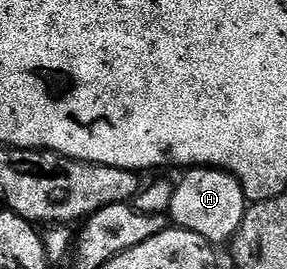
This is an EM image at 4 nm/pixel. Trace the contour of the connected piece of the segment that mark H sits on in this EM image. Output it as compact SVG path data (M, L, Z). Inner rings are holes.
M193 167L180 182L173 186L171 207L168 216L178 229L186 229L195 235L203 235L210 245L220 247L221 244L232 242L239 231L239 223L243 223L243 215L247 208L245 192L240 183L231 174L221 169Z

